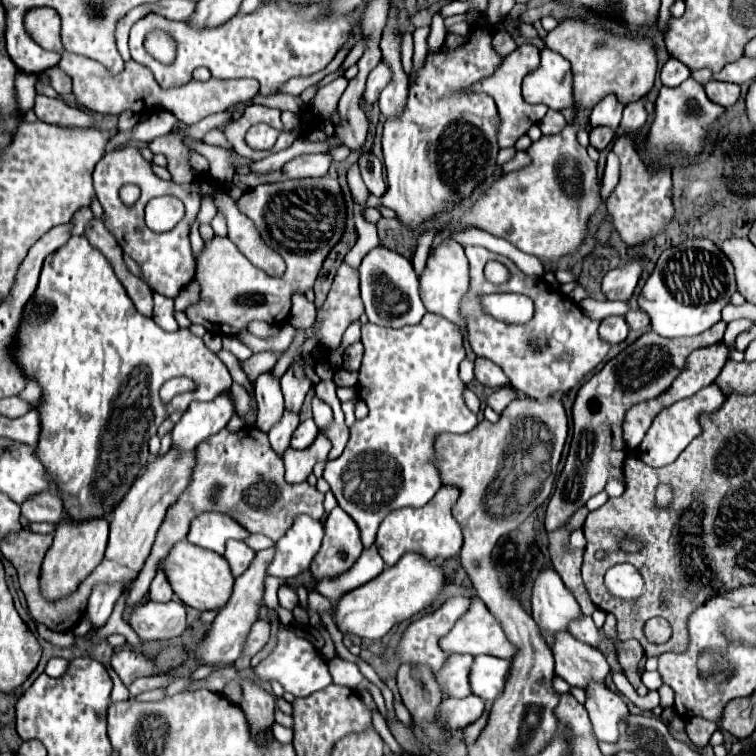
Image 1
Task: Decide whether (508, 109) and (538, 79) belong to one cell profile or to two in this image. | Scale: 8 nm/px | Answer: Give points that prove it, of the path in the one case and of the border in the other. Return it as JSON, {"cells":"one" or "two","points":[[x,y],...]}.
{"cells":"two","points":[[540,52],[539,66],[537,66],[536,70],[529,72],[522,81],[522,95],[528,103],[545,104],[545,106],[548,106],[548,109]]}

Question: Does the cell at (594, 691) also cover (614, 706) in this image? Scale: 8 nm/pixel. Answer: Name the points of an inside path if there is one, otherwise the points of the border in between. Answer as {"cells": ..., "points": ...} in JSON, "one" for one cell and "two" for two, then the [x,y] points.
{"cells":"one","points":[[613,706]]}

